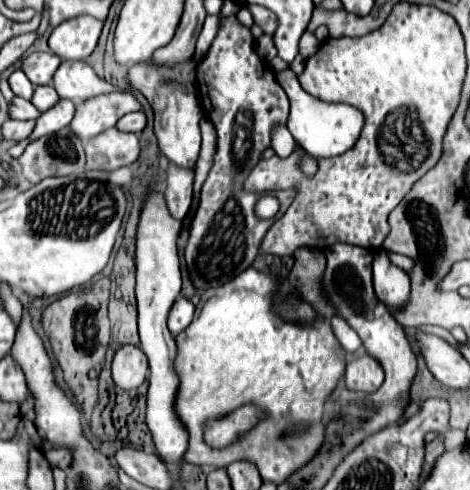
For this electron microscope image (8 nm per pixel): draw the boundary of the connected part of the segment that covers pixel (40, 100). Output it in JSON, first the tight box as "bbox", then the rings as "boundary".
{"bbox":[31,86,59,112],"boundary":[[[37,86],[35,88],[35,94],[31,98],[31,102],[41,110],[41,112],[47,112],[49,108],[53,108],[57,102],[59,102],[59,94],[53,86]]]}

